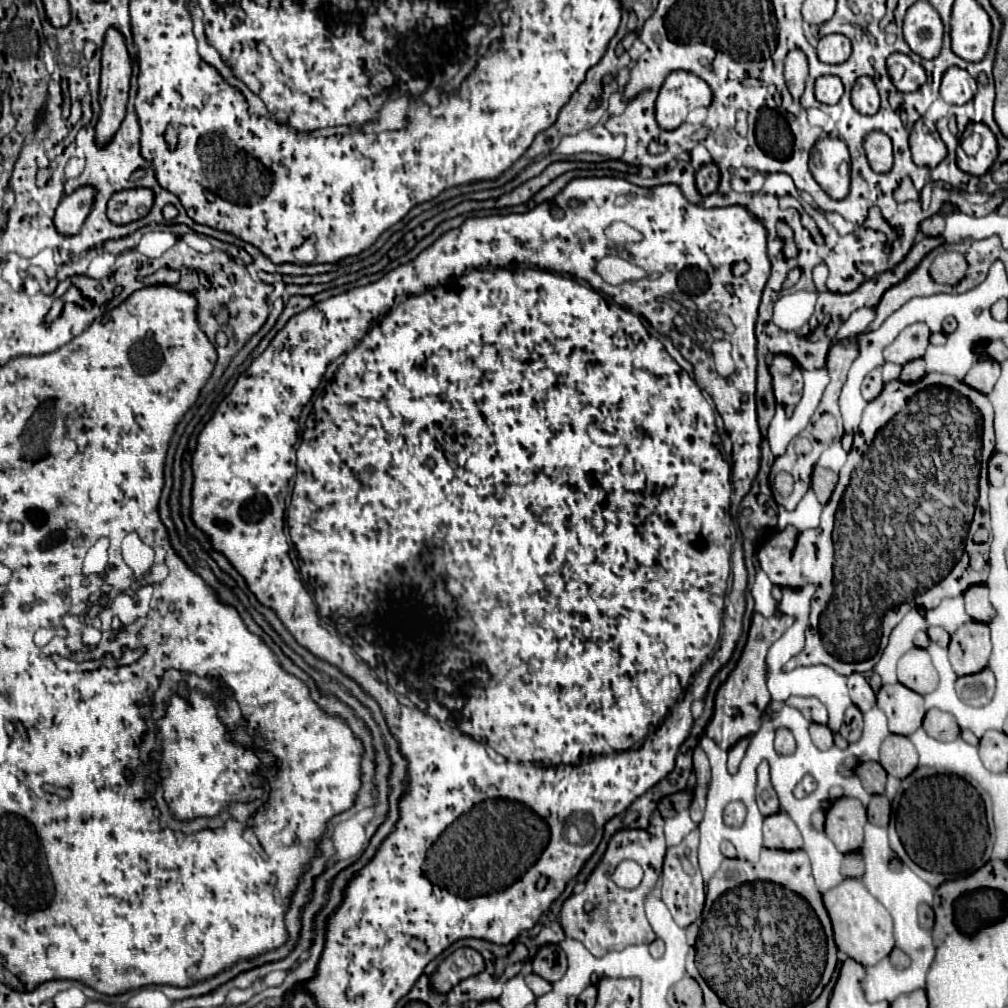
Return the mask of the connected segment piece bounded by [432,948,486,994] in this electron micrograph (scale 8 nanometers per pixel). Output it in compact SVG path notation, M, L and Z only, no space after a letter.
M458 948L444 962L440 962L438 970L432 976L432 988L440 994L446 994L452 986L480 974L484 968L486 964L480 952L474 948Z

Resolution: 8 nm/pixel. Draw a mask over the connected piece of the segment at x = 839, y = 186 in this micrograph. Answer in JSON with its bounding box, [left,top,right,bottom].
[810,138,850,198]

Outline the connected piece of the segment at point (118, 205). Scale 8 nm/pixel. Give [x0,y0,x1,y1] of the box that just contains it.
[106,188,154,226]

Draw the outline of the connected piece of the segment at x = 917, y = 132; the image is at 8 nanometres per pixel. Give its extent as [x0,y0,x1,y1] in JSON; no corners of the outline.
[910,118,946,168]

